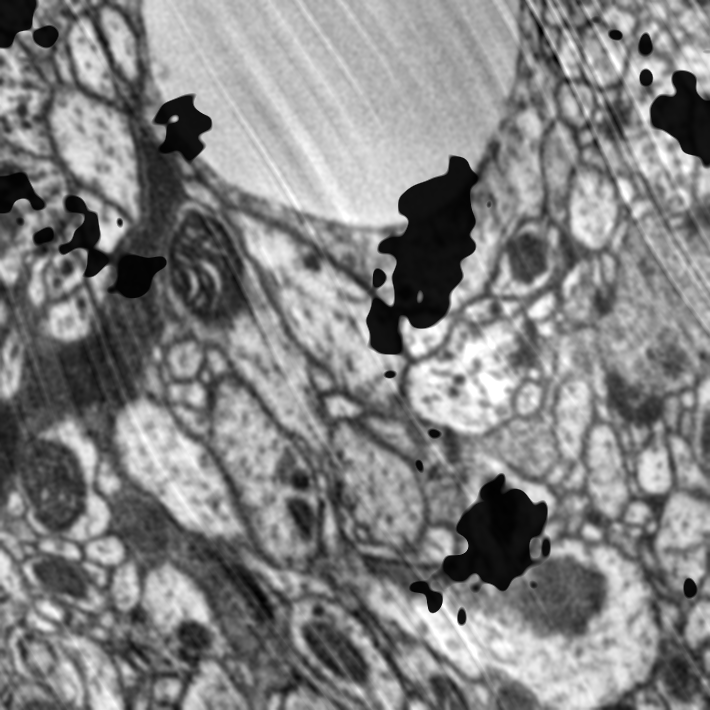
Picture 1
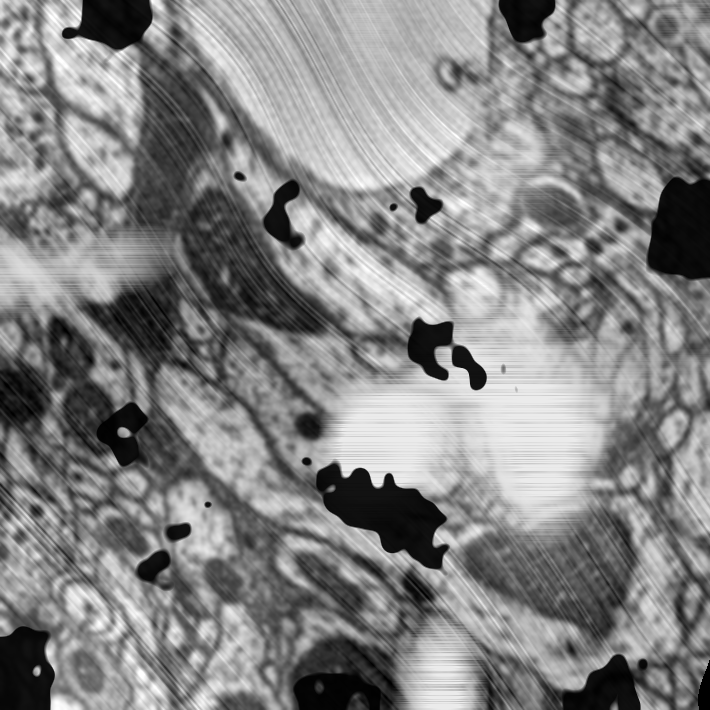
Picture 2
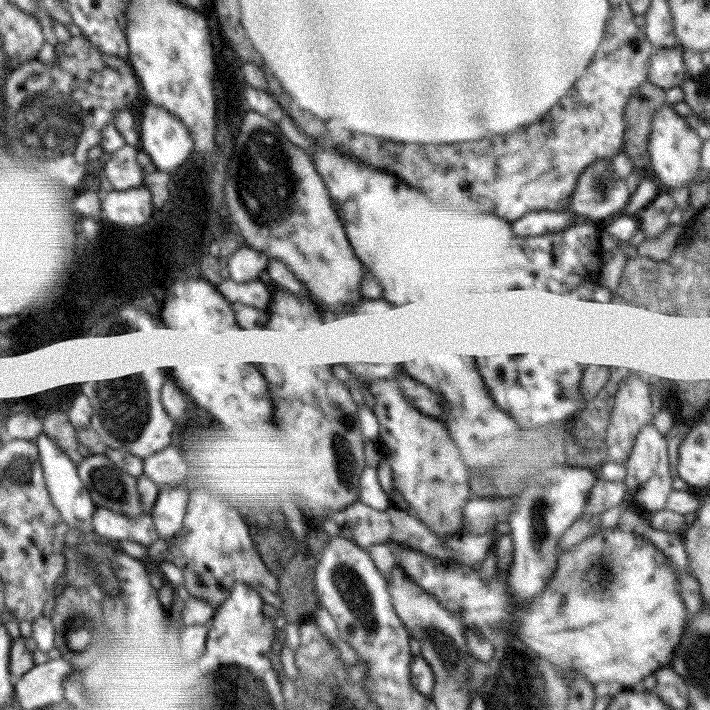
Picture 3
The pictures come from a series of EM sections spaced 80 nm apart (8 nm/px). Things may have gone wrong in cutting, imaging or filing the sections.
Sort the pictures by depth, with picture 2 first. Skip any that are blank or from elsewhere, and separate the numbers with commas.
2, 1, 3

